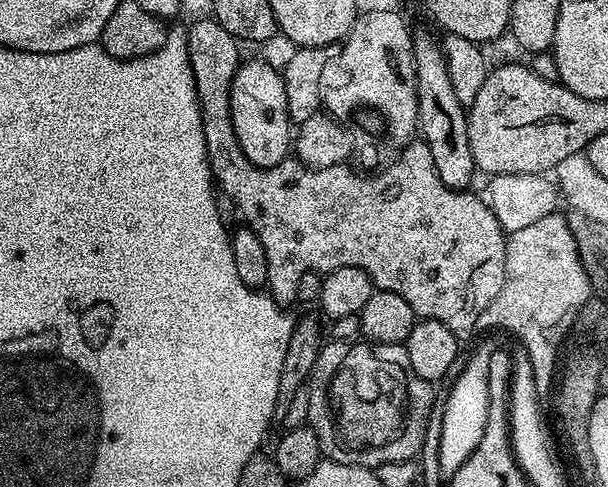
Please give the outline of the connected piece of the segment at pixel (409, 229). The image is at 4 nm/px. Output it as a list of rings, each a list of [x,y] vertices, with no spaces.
[[[213,18],[196,19],[191,25],[192,28],[186,29],[187,53],[199,98],[211,175],[222,195],[224,192],[231,196],[232,202],[239,207],[240,214],[247,219],[244,220],[246,227],[252,228],[257,238],[261,238],[261,246],[265,246],[265,259],[269,261],[265,288],[269,295],[278,304],[294,305],[297,281],[305,270],[326,274],[353,266],[365,270],[376,289],[401,294],[401,298],[413,306],[416,317],[441,322],[441,326],[449,326],[451,333],[460,338],[476,331],[481,314],[489,302],[501,294],[505,282],[507,236],[488,201],[482,195],[474,196],[471,190],[445,186],[445,182],[437,178],[429,146],[422,142],[406,145],[397,158],[374,174],[354,172],[347,164],[308,168],[298,158],[282,160],[272,168],[251,164],[237,142],[231,113],[231,87],[241,63],[240,41]]]

